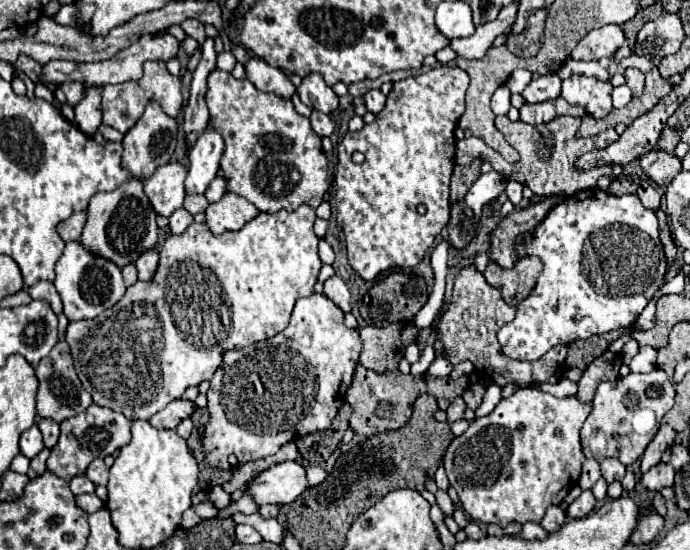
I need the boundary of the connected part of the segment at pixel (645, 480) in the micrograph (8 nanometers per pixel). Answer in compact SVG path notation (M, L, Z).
M657 464L647 474L641 476L641 484L647 490L661 490L665 486L673 486L673 466L671 464Z

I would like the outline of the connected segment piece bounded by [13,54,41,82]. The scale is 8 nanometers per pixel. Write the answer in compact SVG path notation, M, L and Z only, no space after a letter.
M19 54L19 58L17 58L17 62L13 64L13 68L15 68L15 70L19 70L19 72L23 72L23 74L27 74L33 82L37 82L37 76L39 76L41 64L39 64L39 62L35 62L33 58L25 56L25 54Z

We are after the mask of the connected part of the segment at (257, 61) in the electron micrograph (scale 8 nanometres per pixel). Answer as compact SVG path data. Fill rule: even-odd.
M253 56L247 64L247 78L261 90L261 92L273 92L279 98L291 98L295 94L295 86L287 78L287 74L279 68L273 68L265 60Z

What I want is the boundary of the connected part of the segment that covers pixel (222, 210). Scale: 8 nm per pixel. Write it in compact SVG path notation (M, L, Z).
M227 192L219 202L207 208L207 226L211 234L223 234L227 230L241 230L249 220L253 220L259 210L245 198Z

